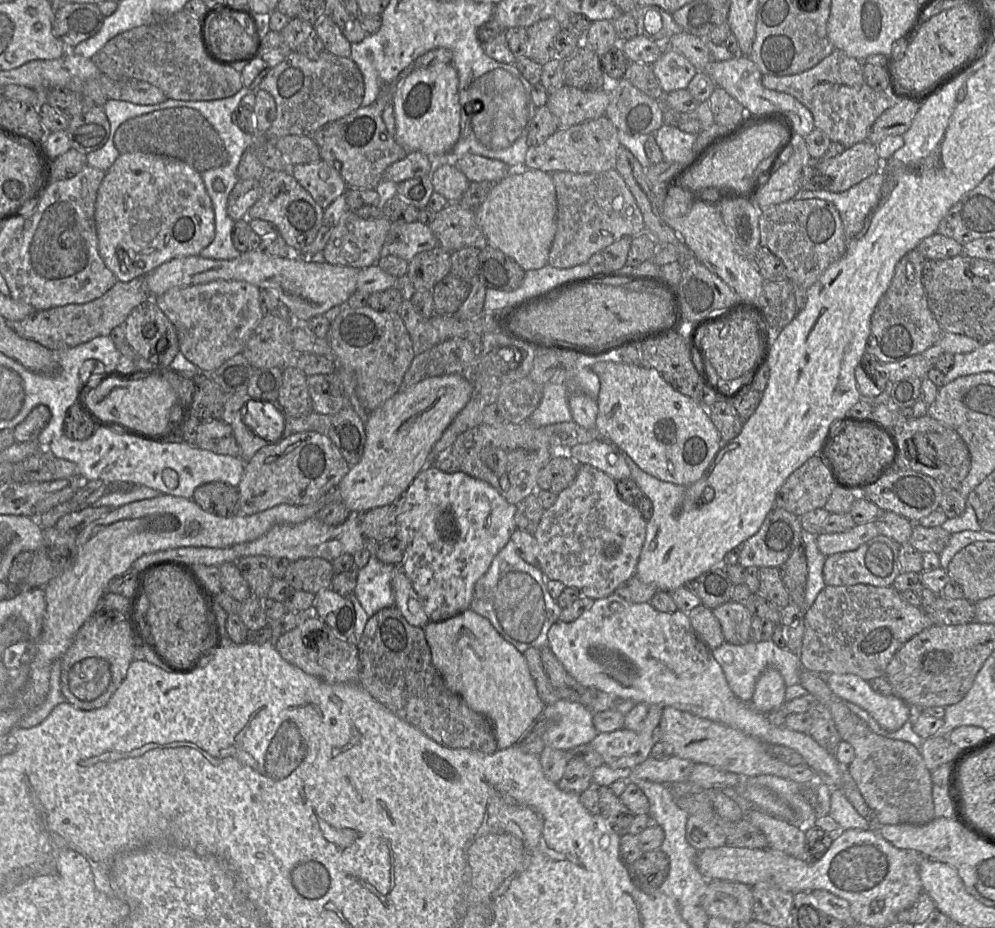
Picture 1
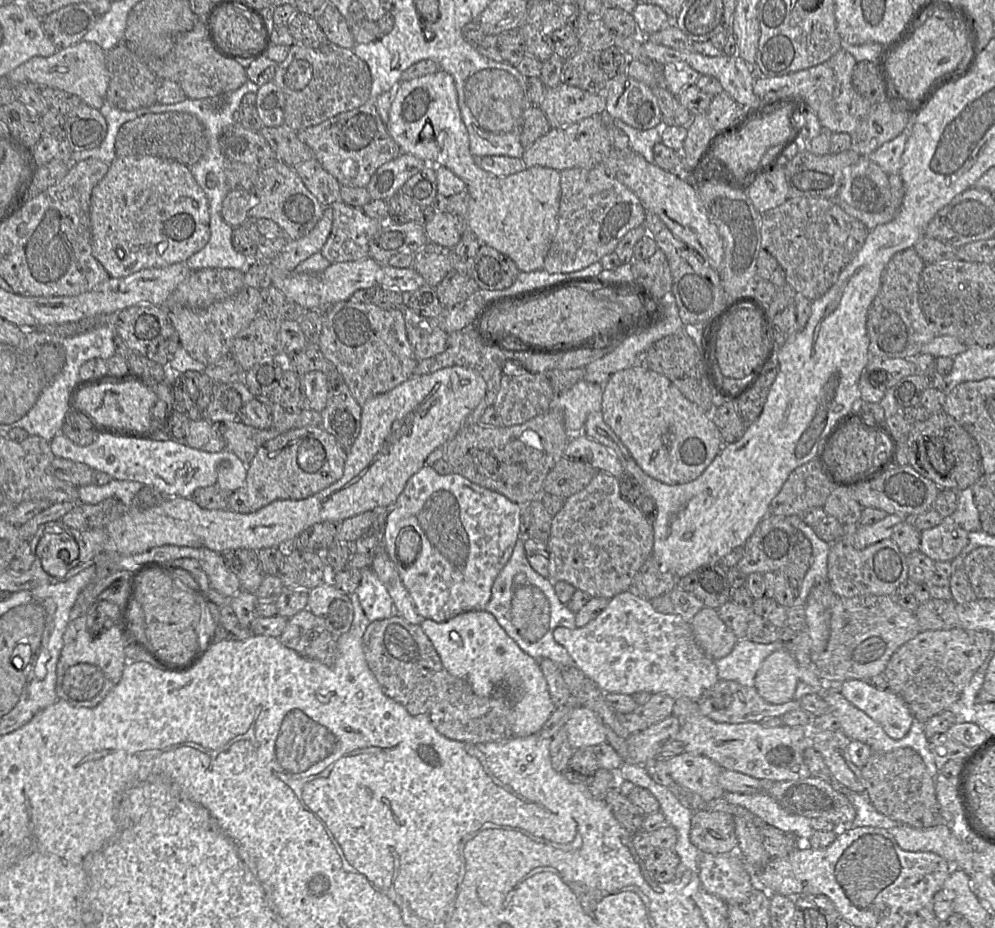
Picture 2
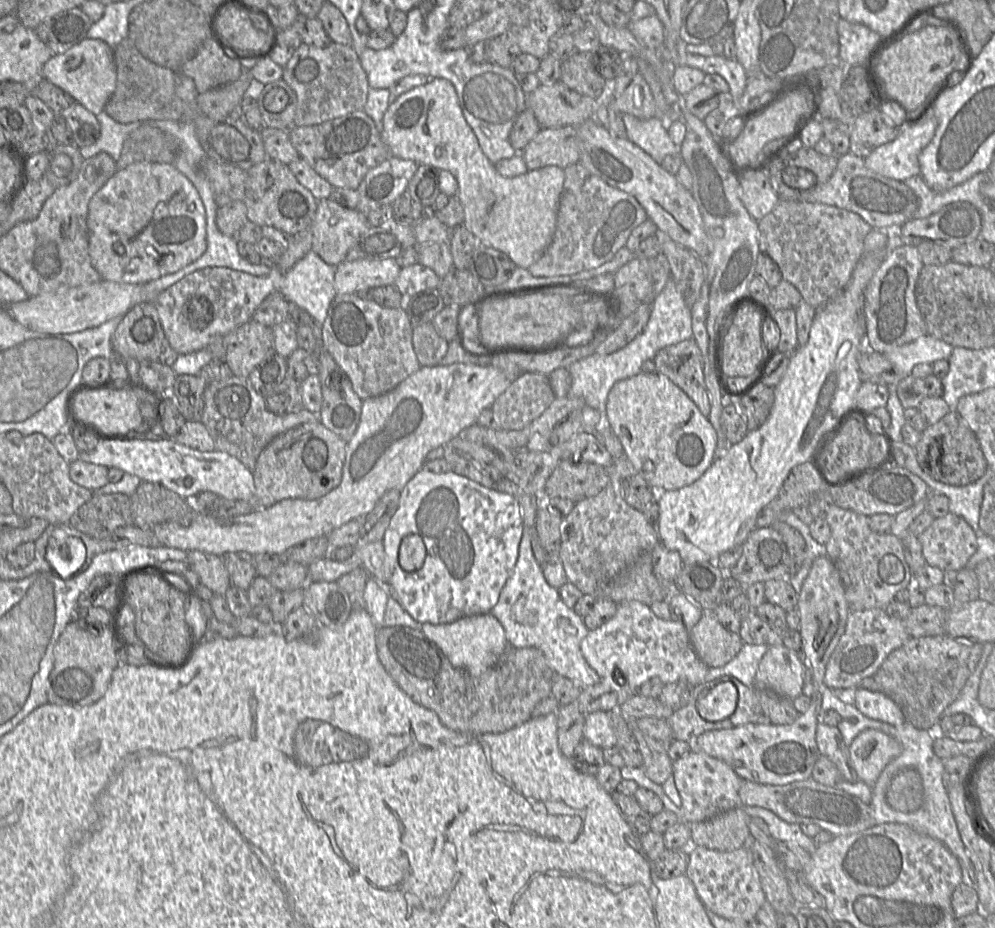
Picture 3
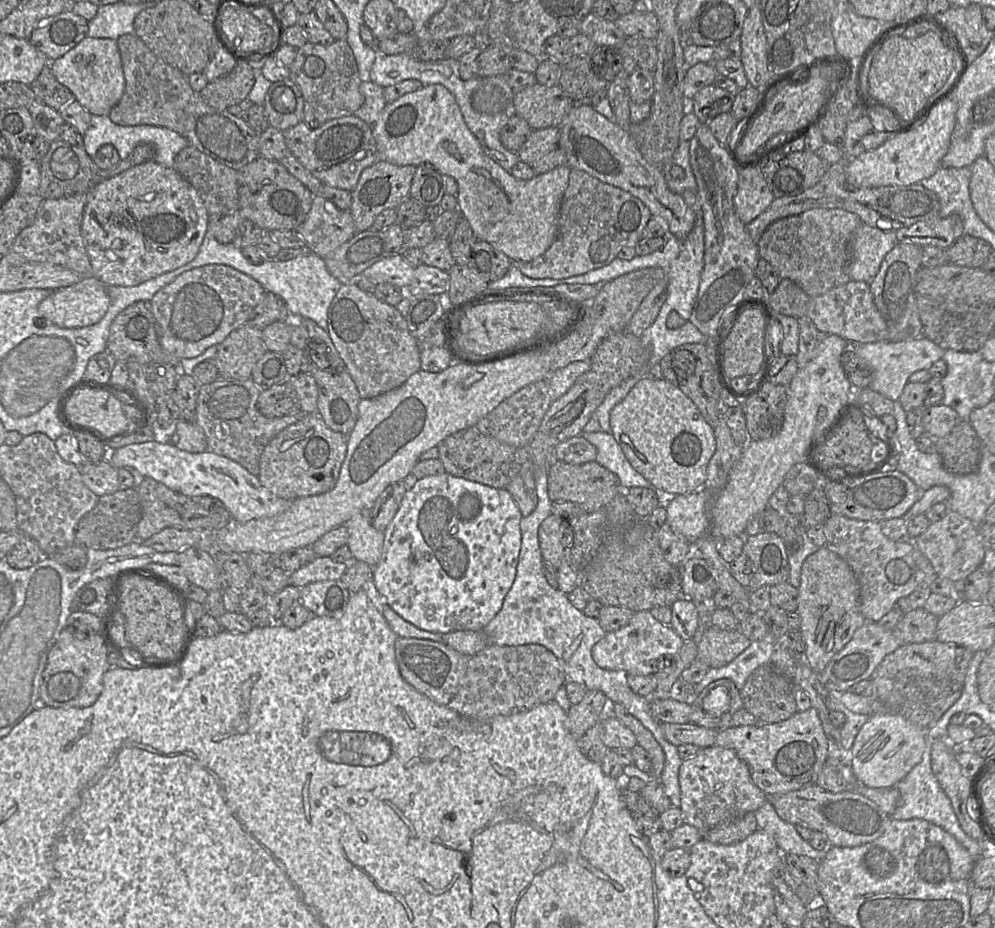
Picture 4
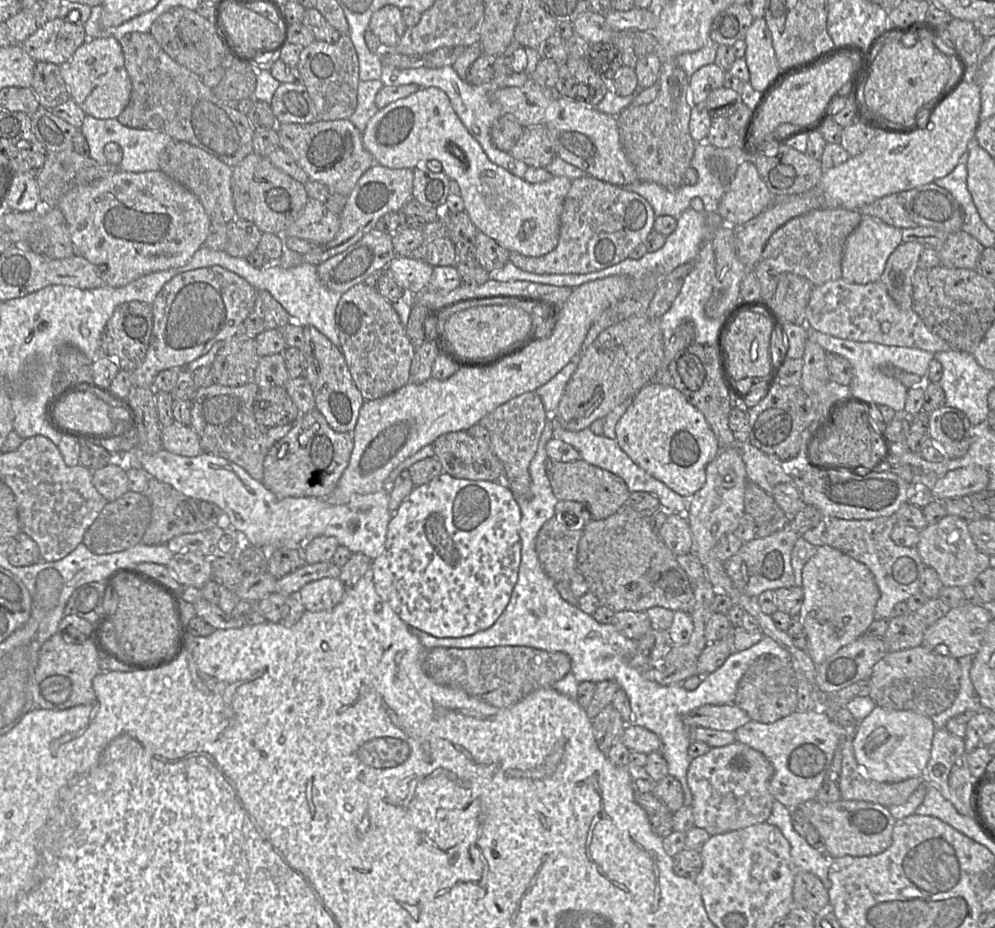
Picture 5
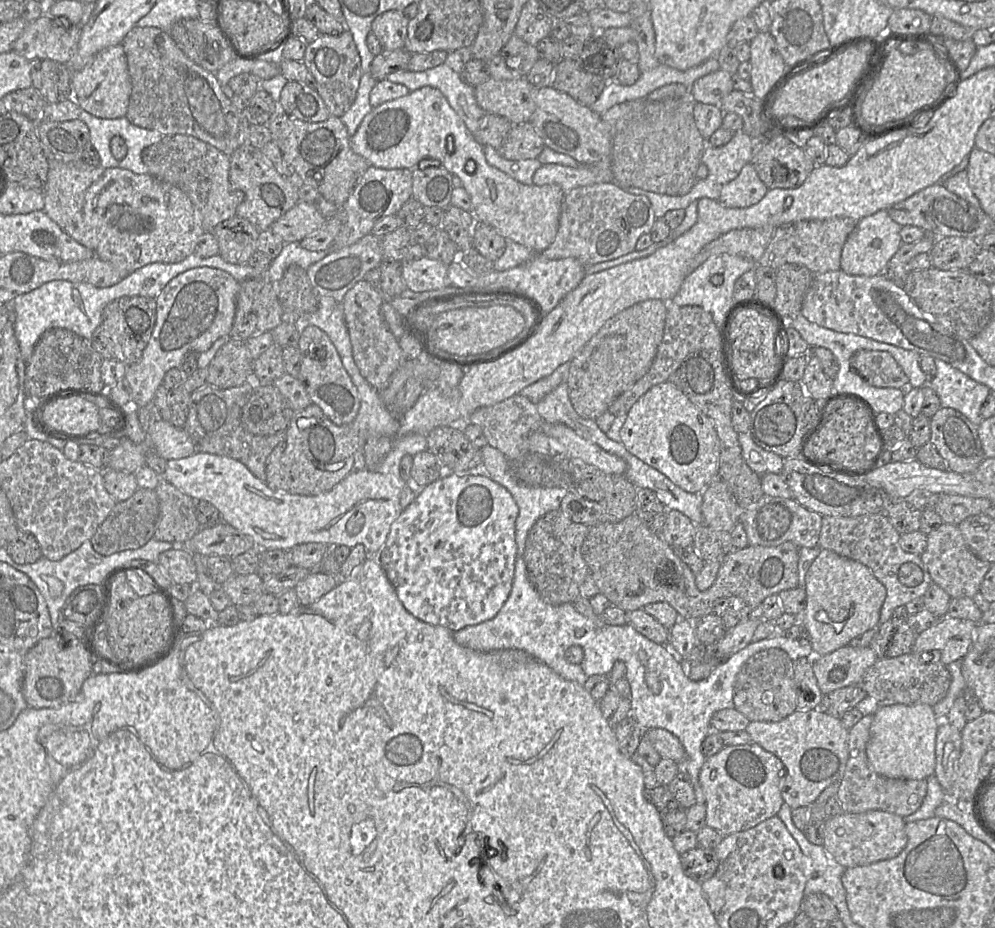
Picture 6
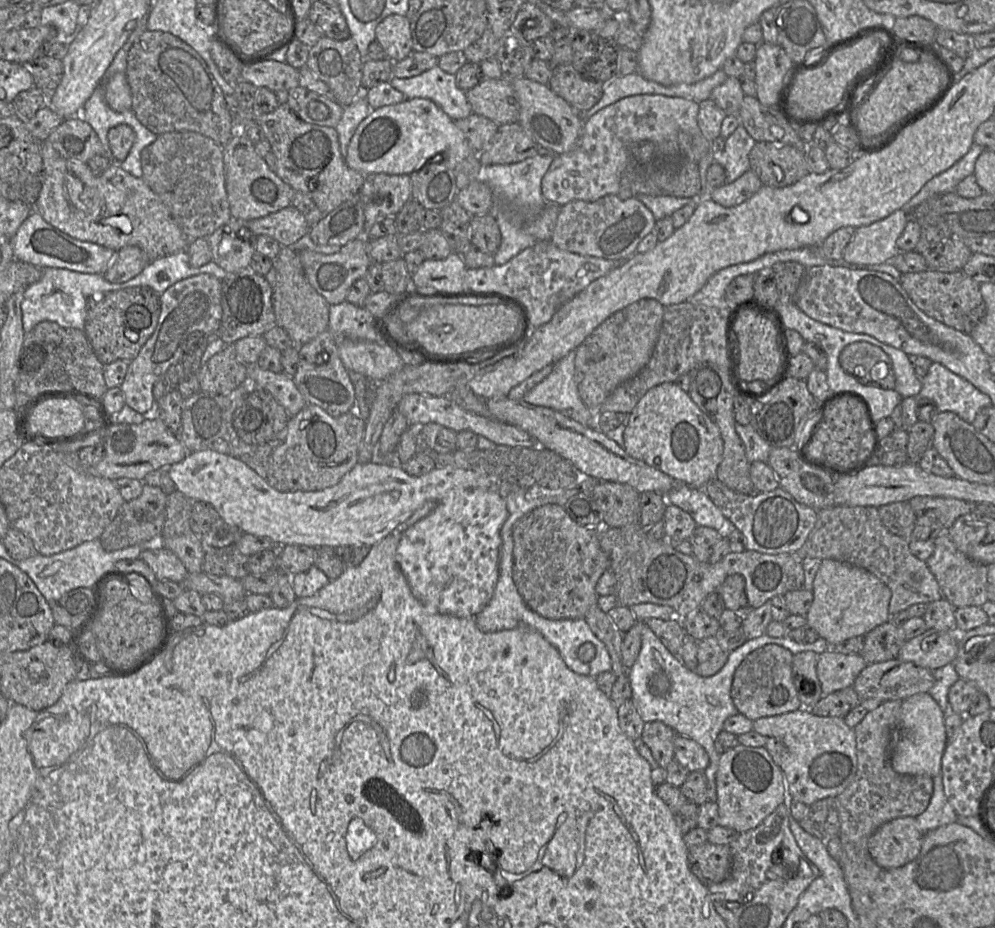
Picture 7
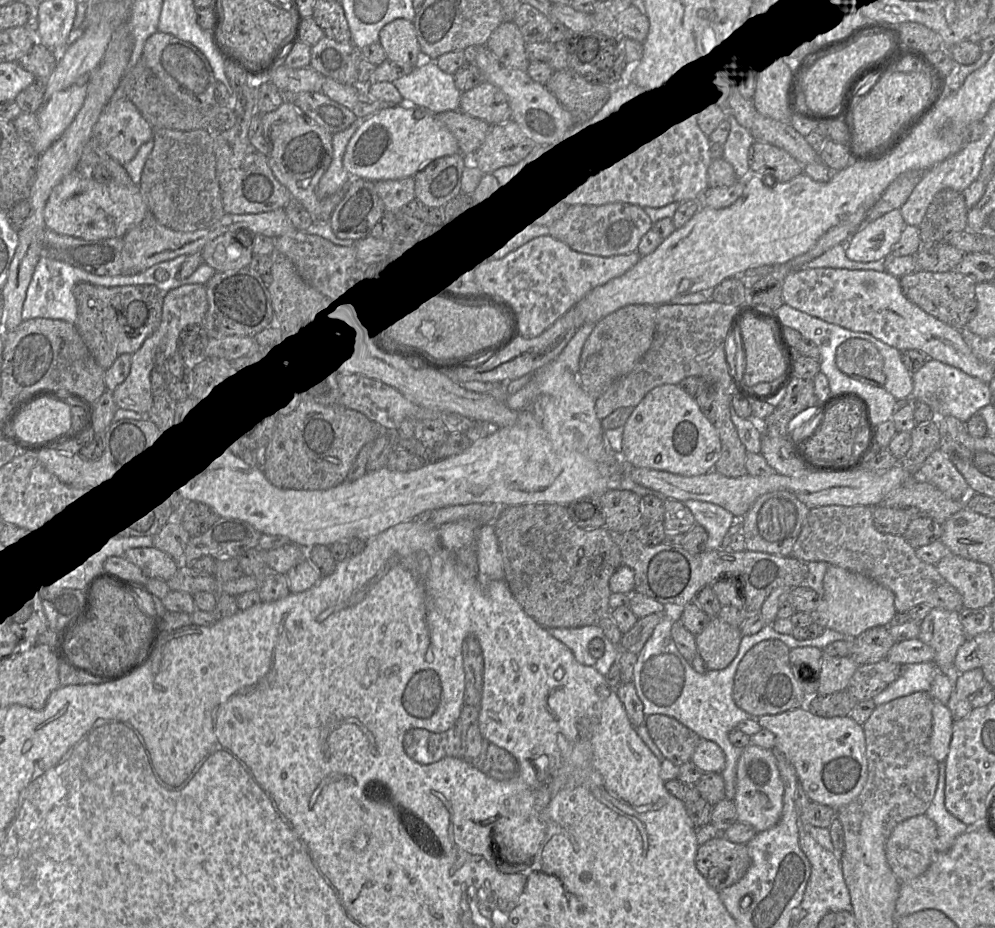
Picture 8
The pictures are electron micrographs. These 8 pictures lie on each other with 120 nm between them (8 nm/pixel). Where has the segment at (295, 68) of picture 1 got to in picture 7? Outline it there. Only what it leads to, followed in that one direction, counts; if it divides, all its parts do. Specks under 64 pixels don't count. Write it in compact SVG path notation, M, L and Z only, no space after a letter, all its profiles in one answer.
M322 36L315 45L310 47L306 67L328 85L334 101L342 107L347 107L360 95L364 60L351 37L334 40Z

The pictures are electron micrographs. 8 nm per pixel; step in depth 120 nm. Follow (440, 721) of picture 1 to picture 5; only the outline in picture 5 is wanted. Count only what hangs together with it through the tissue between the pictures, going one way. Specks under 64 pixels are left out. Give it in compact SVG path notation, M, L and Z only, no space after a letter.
M527 646L434 647L426 649L423 669L436 683L462 689L494 707L507 708L535 690L552 687L570 672L571 659L563 652Z

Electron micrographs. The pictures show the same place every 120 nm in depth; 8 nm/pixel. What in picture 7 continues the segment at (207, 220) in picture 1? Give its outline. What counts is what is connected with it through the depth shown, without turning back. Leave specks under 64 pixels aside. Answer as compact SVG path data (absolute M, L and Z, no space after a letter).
M49 140L38 141L43 162L43 184L34 204L45 221L78 240L99 244L114 251L126 246L137 246L150 260L186 250L191 241L175 222L158 195L143 181L112 163L102 173L94 173L86 163L60 155Z

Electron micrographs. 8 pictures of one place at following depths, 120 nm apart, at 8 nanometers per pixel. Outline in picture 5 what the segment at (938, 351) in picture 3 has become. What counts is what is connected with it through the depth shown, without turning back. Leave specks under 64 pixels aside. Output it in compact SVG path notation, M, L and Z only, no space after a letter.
M808 329L808 339L819 344L826 353L835 353L846 358L853 367L853 378L846 392L870 401L875 406L883 404L891 407L895 412L905 411L907 388L899 380L890 375L887 368L898 368L899 370L914 373L922 378L927 377L930 361L935 353L917 348L887 346L872 342L857 342L848 339L840 339L815 329Z

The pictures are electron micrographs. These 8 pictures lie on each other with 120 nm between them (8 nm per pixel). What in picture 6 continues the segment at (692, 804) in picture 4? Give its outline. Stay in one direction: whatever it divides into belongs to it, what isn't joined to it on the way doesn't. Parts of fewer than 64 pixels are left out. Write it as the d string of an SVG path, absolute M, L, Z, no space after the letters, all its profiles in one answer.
M756 743L724 746L718 753L706 758L699 773L706 805L706 826L727 836L748 830L777 815L784 803L781 796L781 780L784 774L785 768L780 759Z

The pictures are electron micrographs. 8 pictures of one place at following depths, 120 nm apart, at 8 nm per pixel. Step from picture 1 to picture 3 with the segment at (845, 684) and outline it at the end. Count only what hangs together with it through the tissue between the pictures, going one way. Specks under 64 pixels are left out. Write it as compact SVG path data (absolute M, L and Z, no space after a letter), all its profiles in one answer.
M861 687L854 689L854 705L866 717L893 726L898 726L906 722L898 705L883 692L869 691Z

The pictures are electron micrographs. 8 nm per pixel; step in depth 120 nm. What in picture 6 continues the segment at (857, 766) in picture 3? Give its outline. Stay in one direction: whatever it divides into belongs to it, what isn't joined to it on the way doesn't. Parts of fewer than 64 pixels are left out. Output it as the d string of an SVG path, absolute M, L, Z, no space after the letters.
M884 705L872 715L866 755L872 769L879 775L893 779L927 779L934 775L935 744L939 721L932 706Z

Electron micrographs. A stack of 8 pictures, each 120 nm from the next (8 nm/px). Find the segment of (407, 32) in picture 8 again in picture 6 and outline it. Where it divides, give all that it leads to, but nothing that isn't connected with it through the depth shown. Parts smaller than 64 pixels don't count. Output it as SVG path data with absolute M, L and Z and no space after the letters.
M388 10L378 15L371 24L371 32L376 36L383 50L403 49L407 37L409 20L402 11Z

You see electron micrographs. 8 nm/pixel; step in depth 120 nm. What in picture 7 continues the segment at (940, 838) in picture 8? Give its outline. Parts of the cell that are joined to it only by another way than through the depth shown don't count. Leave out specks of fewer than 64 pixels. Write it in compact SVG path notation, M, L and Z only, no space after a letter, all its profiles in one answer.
M940 769L940 772L933 777L933 794L929 805L916 817L915 826L922 834L926 834L940 826L957 822L957 818L957 813L945 796Z

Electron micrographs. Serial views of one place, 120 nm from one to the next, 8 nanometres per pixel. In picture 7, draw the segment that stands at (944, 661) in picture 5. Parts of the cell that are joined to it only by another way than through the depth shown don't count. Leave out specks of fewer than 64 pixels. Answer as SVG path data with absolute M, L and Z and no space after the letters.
M891 659L867 664L852 687L861 701L903 701L919 693L929 693L934 683L933 670L912 662Z

